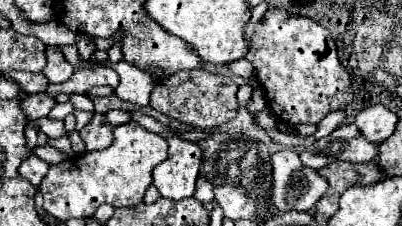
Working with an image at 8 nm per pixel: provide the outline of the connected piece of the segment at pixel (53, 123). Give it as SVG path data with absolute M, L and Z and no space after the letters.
M42 118L42 120L38 120L38 128L40 128L42 132L46 132L50 138L60 138L60 136L66 134L66 130L64 130L64 126L62 126L60 120Z

